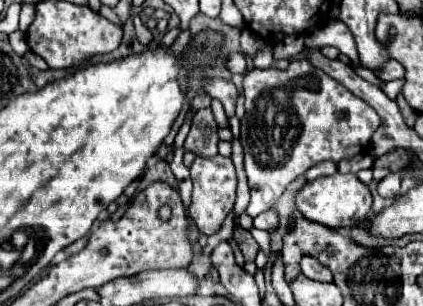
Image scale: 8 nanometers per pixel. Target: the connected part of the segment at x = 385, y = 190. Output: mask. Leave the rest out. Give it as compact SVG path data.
M400 171L398 173L390 173L388 177L384 177L378 183L378 193L382 197L388 197L388 199L394 199L398 195L398 189L400 189Z

